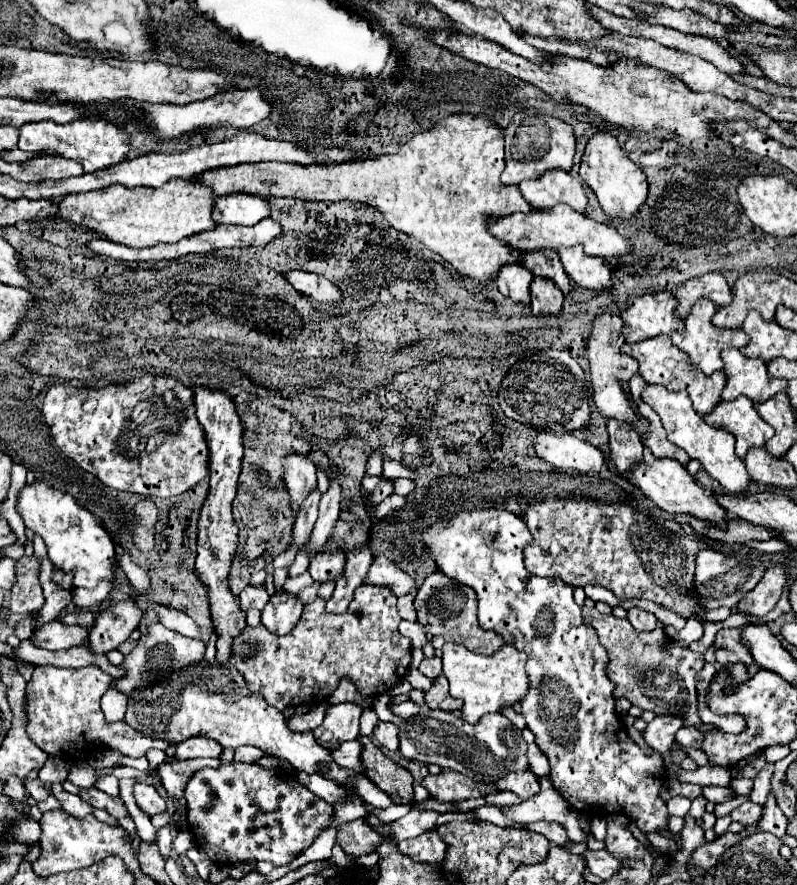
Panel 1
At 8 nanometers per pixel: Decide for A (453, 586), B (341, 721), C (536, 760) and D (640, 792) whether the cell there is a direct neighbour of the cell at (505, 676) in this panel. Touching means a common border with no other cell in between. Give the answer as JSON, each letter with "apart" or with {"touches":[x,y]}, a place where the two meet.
{"A":{"touches":[472,650]},"B":"apart","C":"apart","D":{"touches":[524,666]}}

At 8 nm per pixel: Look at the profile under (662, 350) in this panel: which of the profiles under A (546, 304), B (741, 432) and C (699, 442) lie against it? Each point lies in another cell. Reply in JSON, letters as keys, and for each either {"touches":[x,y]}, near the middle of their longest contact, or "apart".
{"A":"apart","B":{"touches":[712,408]},"C":{"touches":[679,390]}}

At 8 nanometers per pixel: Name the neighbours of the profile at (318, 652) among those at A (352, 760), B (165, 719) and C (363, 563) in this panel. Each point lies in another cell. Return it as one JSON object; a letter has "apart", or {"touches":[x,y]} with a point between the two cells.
{"A":"apart","B":{"touches":[253,691]},"C":{"touches":[347,605]}}

